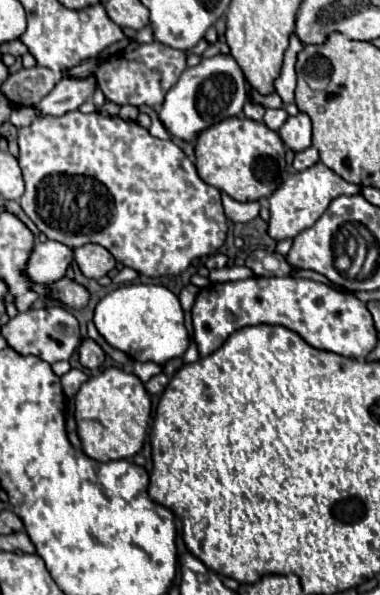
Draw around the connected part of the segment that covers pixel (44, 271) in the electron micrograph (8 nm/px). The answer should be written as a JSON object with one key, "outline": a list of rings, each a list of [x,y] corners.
{"outline":[[[36,243],[26,267],[26,275],[36,283],[54,283],[62,279],[72,263],[72,249],[64,243]]]}

